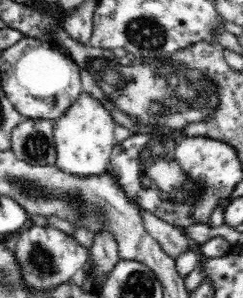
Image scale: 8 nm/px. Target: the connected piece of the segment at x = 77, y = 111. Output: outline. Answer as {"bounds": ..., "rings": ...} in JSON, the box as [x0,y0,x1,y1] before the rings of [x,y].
{"bounds":[53,92,116,176],"rings":[[[82,92],[74,100],[70,109],[53,122],[53,139],[57,154],[55,165],[71,175],[100,176],[106,173],[110,163],[110,154],[115,144],[114,130],[116,123],[108,110],[89,93]]]}

